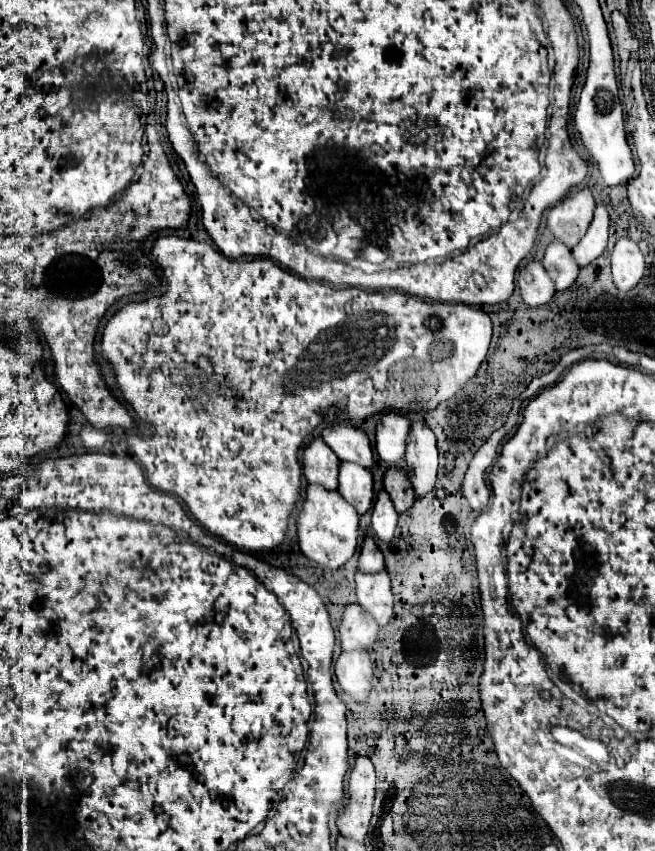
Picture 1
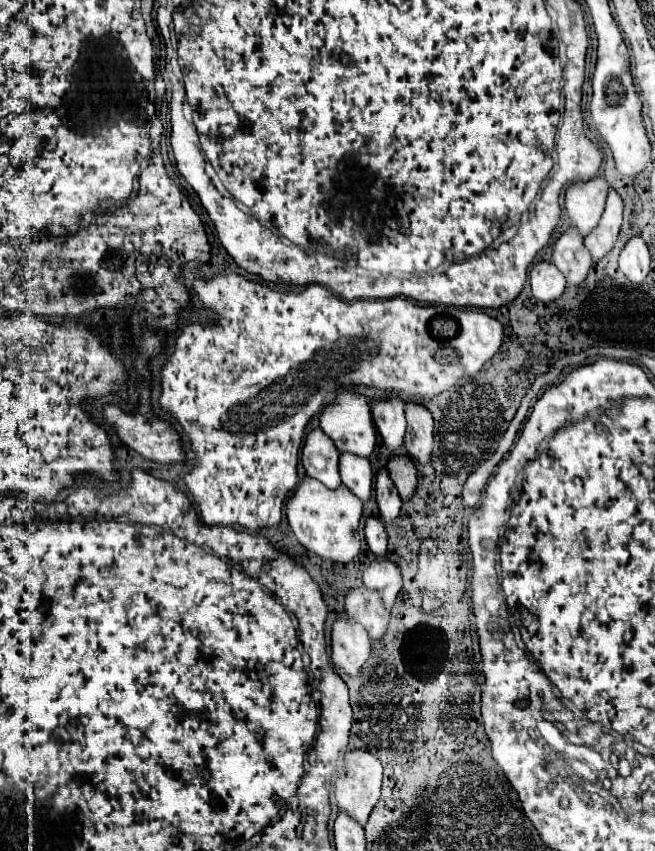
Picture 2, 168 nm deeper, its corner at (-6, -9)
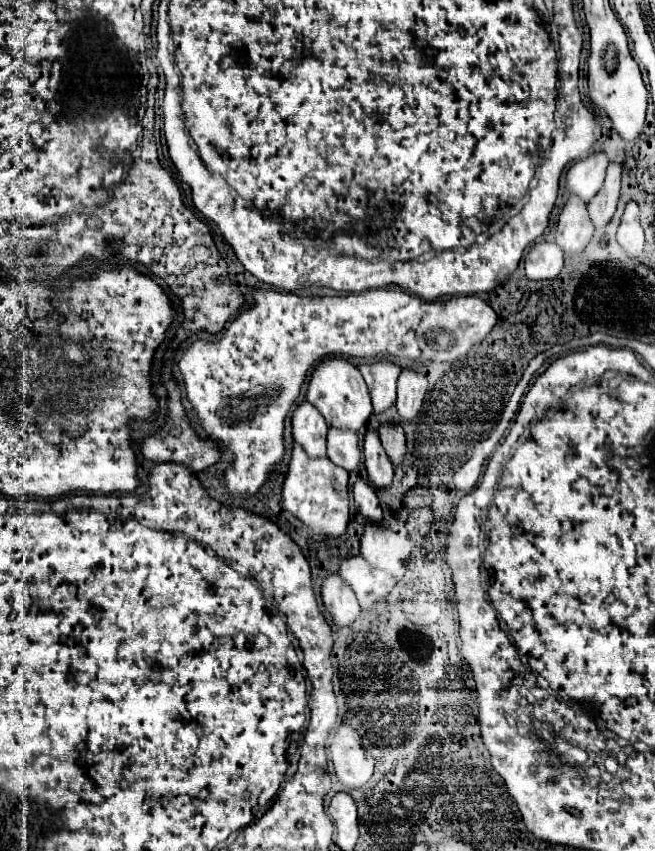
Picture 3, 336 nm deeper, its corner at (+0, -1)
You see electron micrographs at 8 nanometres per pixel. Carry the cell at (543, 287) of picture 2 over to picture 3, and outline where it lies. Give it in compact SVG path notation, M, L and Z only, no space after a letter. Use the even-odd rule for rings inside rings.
M541 241L531 247L525 257L525 275L533 281L553 279L563 267L563 251L557 243Z

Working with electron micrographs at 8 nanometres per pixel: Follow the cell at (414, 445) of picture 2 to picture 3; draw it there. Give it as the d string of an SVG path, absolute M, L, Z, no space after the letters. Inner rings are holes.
M403 369L397 381L397 411L401 417L415 417L427 393L427 377L413 369Z

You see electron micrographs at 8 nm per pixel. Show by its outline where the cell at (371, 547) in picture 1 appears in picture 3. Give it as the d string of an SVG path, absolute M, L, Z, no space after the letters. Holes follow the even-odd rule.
M357 481L353 485L353 499L355 499L355 505L359 509L359 513L367 519L367 521L381 521L383 513L381 513L381 505L379 505L379 499L375 495L375 489L365 483L365 481Z

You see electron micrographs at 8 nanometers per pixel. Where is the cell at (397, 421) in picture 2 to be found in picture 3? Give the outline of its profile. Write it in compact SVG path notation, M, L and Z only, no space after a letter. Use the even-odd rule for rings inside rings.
M389 361L379 363L361 363L359 365L361 375L365 377L365 383L371 393L373 411L385 411L395 403L395 383L401 373L401 367Z

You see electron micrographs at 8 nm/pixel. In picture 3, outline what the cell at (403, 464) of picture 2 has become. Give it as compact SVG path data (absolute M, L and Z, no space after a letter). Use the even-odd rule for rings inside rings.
M381 425L379 427L379 437L381 437L381 443L389 455L389 459L399 465L403 461L403 455L407 451L405 447L405 433L403 433L403 427L401 425Z

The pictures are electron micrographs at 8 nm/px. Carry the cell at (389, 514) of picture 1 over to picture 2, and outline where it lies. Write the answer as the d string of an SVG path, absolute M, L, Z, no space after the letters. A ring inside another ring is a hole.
M381 469L377 473L377 483L375 483L375 495L379 503L379 519L383 523L391 523L399 517L399 509L403 501L399 499L399 493L395 491L395 485L391 483L387 469Z

